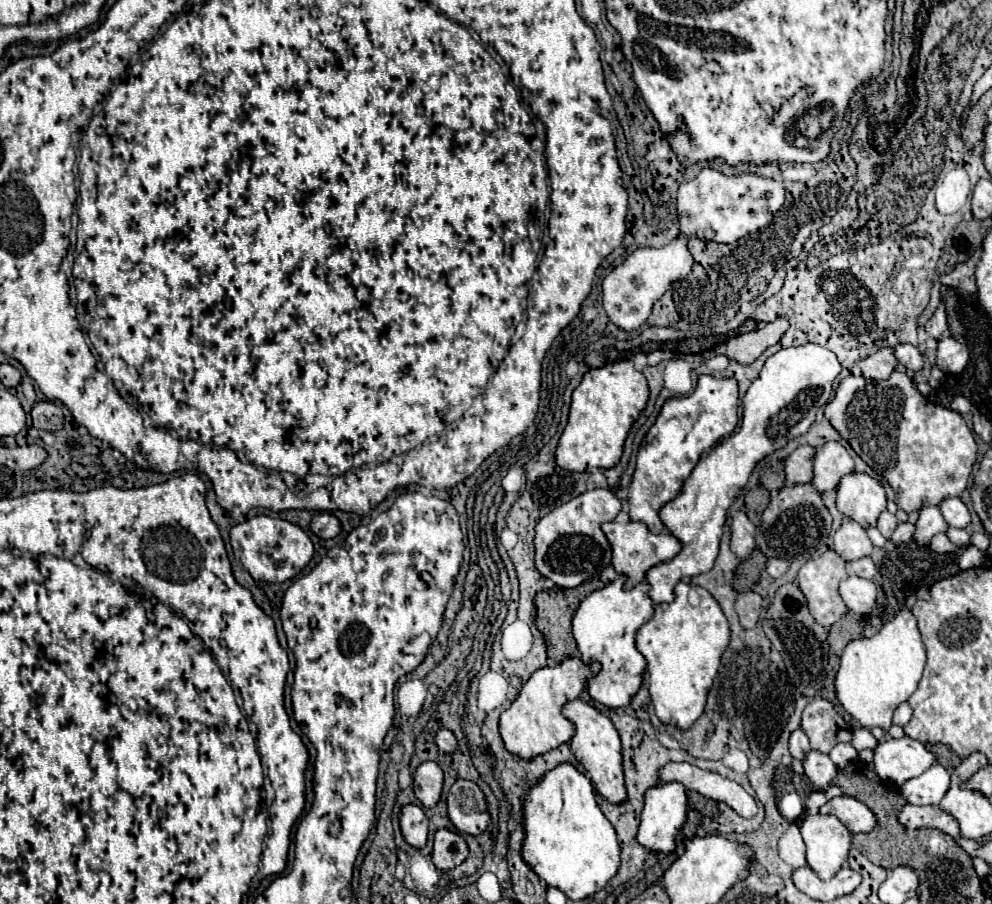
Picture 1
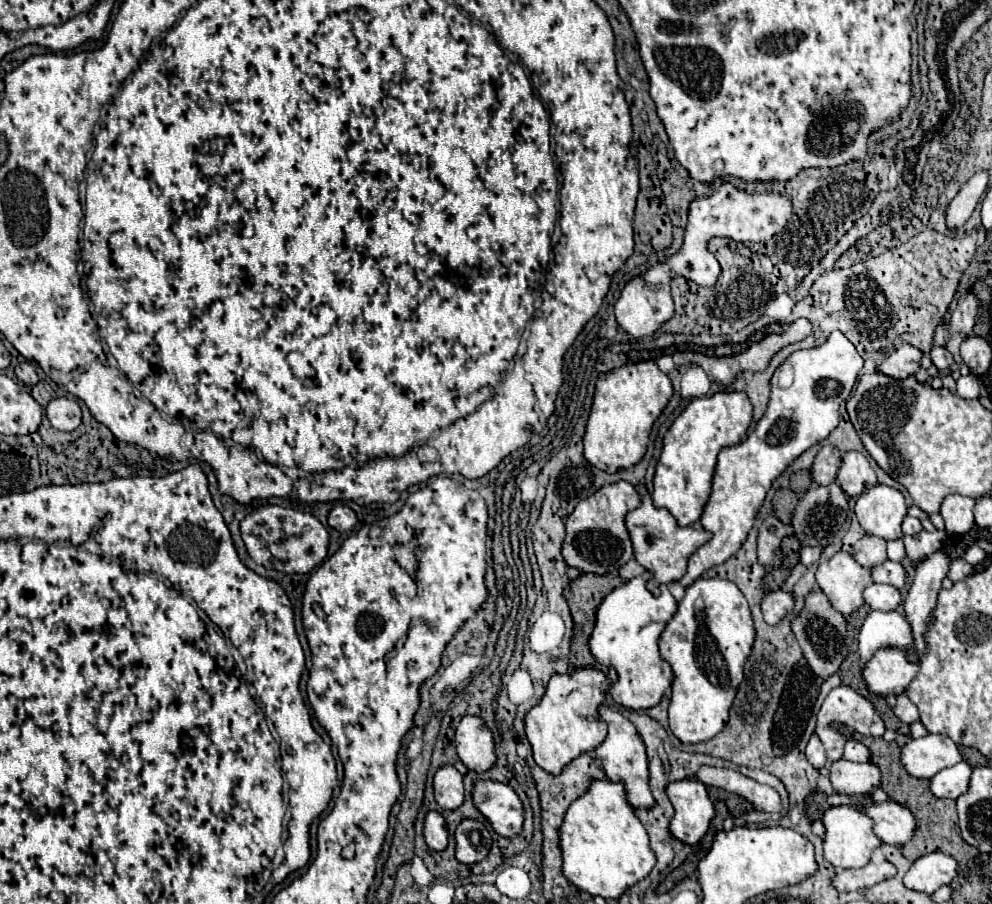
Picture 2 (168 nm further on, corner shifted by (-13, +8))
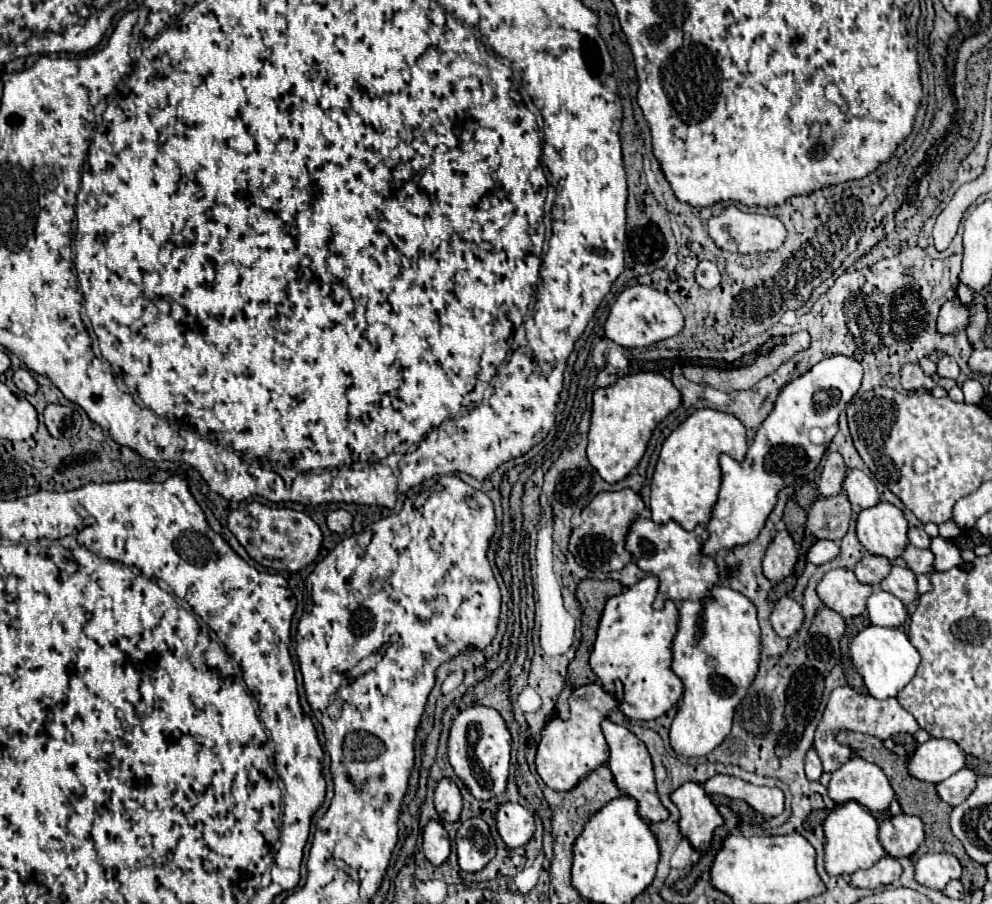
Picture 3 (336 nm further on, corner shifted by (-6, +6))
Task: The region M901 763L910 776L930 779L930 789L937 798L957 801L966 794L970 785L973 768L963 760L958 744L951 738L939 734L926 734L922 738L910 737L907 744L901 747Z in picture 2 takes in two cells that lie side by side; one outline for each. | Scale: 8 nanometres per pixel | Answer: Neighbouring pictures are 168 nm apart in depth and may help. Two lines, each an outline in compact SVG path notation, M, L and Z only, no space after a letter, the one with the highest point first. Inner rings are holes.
M926 734L922 738L910 737L901 747L901 763L910 776L933 778L939 771L962 762L958 744L939 734Z
M962 760L950 768L939 771L930 778L930 789L933 795L937 798L957 801L968 791L973 770L965 760Z

